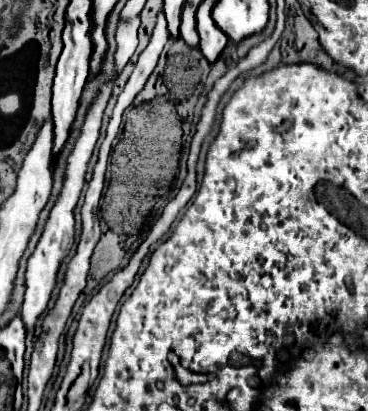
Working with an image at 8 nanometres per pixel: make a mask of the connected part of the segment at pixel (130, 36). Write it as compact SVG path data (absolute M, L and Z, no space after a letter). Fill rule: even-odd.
M135 18L131 22L119 20L119 28L117 28L117 54L115 54L117 72L123 70L123 66L129 62L129 58L133 56L133 52L137 48L137 28L139 28L139 18Z

